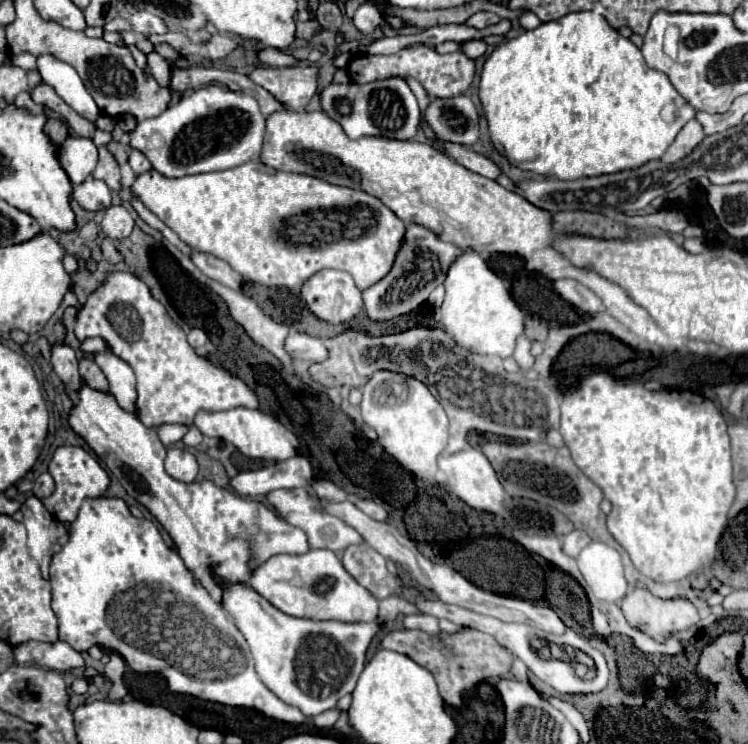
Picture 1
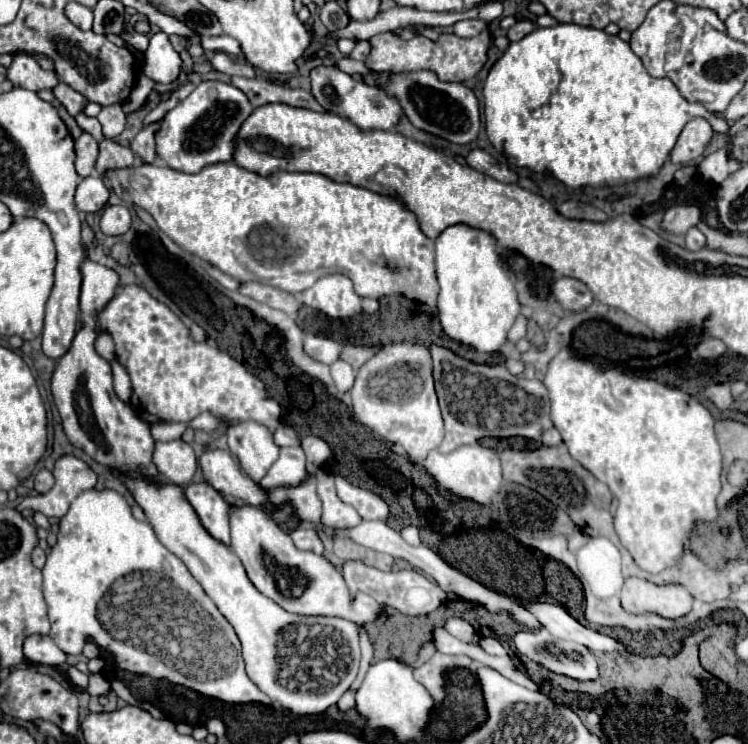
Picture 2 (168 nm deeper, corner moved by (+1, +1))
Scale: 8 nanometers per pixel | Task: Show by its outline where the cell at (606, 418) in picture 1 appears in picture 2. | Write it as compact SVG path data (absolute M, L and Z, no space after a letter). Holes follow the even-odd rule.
M564 346L548 364L548 372L544 376L544 386L548 388L548 396L550 396L550 402L552 402L552 412L550 412L550 418L556 426L556 430L562 434L562 440L564 444L568 446L570 454L574 460L578 460L586 470L590 470L600 482L608 484L610 492L618 498L618 510L616 510L616 516L614 516L614 526L616 526L616 532L620 536L620 542L622 546L632 554L634 562L646 570L646 572L652 572L652 574L658 574L660 570L668 568L668 566L674 566L678 562L678 558L682 556L682 552L686 550L686 540L690 538L690 532L694 528L694 522L696 520L706 520L706 522L712 522L718 518L718 508L716 508L716 496L720 492L720 470L722 470L722 456L720 456L720 446L716 442L716 436L714 436L714 418L712 414L708 412L708 408L704 408L700 402L696 402L696 398L692 398L690 394L678 390L678 388L670 388L666 384L660 384L656 380L650 380L650 378L640 378L640 376L630 376L630 374L624 374L616 368L610 368L610 370L596 370L594 364L590 360L582 360L578 354L574 354L574 350L570 346Z

